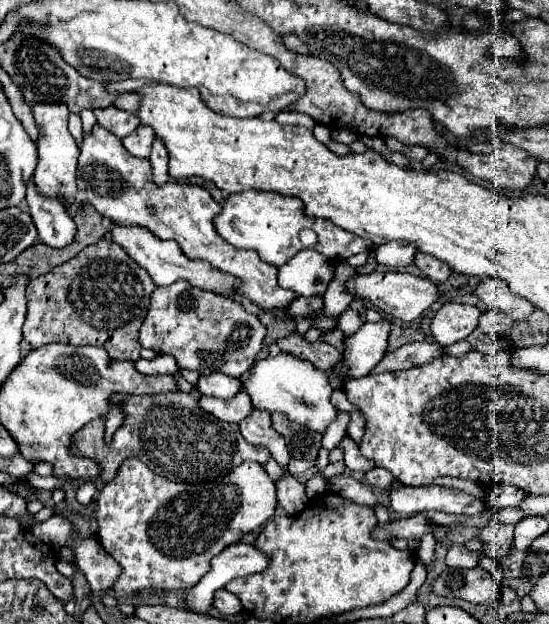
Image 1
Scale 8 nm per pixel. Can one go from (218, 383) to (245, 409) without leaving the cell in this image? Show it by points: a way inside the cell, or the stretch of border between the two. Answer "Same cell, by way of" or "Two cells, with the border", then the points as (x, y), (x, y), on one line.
Two cells, with the border (202, 396), (218, 397), (221, 399), (232, 399), (233, 397), (237, 396), (237, 393), (240, 393), (242, 390), (244, 390)

